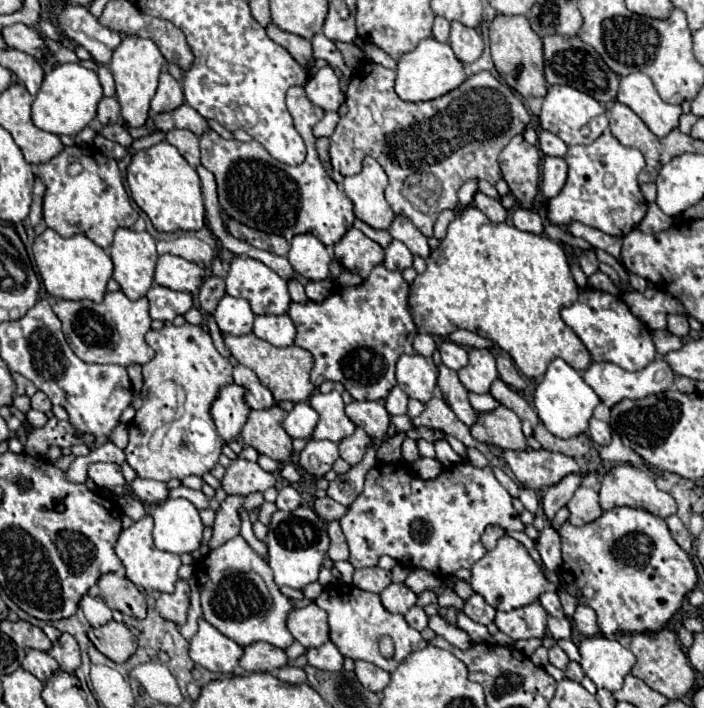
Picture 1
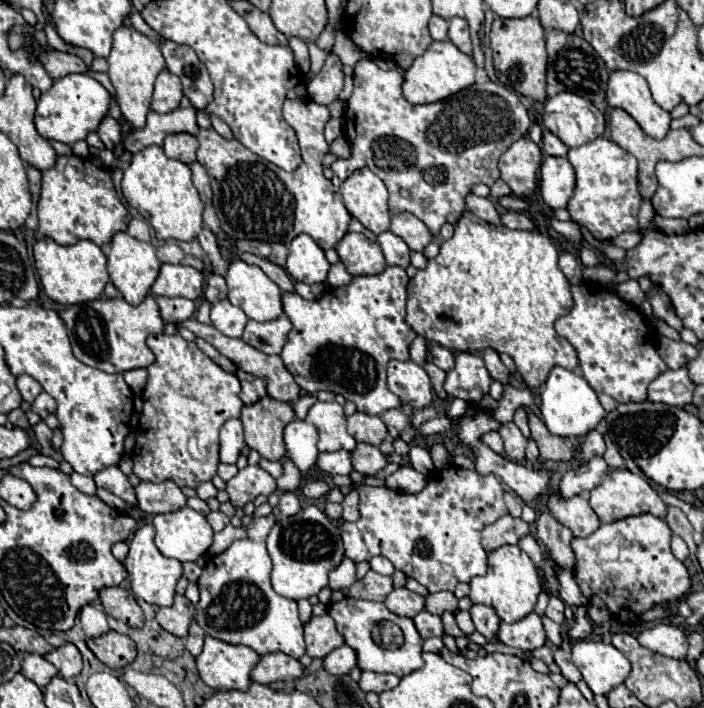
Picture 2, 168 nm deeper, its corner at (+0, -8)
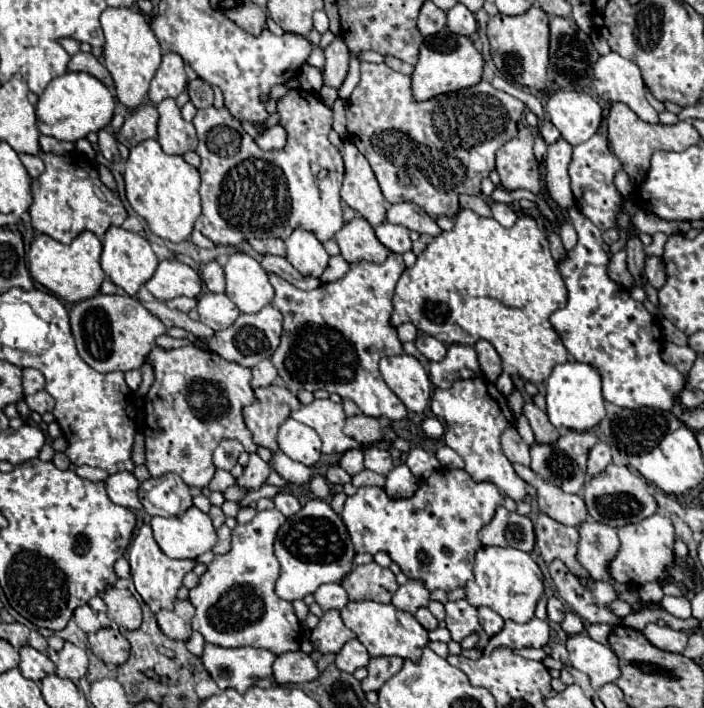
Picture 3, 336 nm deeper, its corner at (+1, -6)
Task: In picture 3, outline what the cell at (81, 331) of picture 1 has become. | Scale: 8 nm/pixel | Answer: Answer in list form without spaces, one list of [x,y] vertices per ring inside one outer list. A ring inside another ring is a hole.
[[[97,294],[81,300],[69,310],[69,320],[79,356],[97,372],[141,368],[155,346],[155,338],[165,334],[165,324],[133,296]]]

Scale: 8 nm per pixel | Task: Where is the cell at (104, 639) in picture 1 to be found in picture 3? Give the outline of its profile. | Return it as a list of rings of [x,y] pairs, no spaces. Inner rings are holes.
[[[101,628],[99,632],[89,634],[91,652],[103,660],[107,666],[121,666],[127,662],[131,644],[117,628]]]

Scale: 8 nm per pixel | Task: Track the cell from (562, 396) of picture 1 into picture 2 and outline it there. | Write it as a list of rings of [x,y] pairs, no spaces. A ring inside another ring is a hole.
[[[554,366],[550,370],[550,376],[542,388],[540,398],[542,398],[542,404],[540,404],[542,420],[546,422],[548,430],[556,436],[586,436],[606,416],[602,404],[598,402],[596,392],[584,380],[584,376],[572,370],[566,370],[562,366]]]

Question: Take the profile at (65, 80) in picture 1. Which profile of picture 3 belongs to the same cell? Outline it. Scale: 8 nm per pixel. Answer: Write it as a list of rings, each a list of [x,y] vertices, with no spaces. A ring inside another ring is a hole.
[[[67,72],[49,82],[45,92],[39,96],[35,108],[37,128],[41,134],[65,142],[77,142],[85,138],[89,132],[99,132],[101,128],[109,126],[115,110],[115,98],[95,76],[87,72]]]

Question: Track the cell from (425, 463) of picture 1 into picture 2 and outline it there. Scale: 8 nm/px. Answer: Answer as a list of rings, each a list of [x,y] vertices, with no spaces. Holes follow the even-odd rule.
[[[402,464],[390,478],[386,478],[386,486],[404,492],[404,494],[418,494],[426,484],[426,476],[416,472],[410,464]]]

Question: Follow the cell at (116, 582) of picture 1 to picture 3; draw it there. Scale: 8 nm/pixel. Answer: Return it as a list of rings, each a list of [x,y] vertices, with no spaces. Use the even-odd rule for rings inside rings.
[[[107,588],[103,592],[103,602],[107,604],[107,616],[123,630],[137,630],[141,626],[141,606],[129,590]]]

